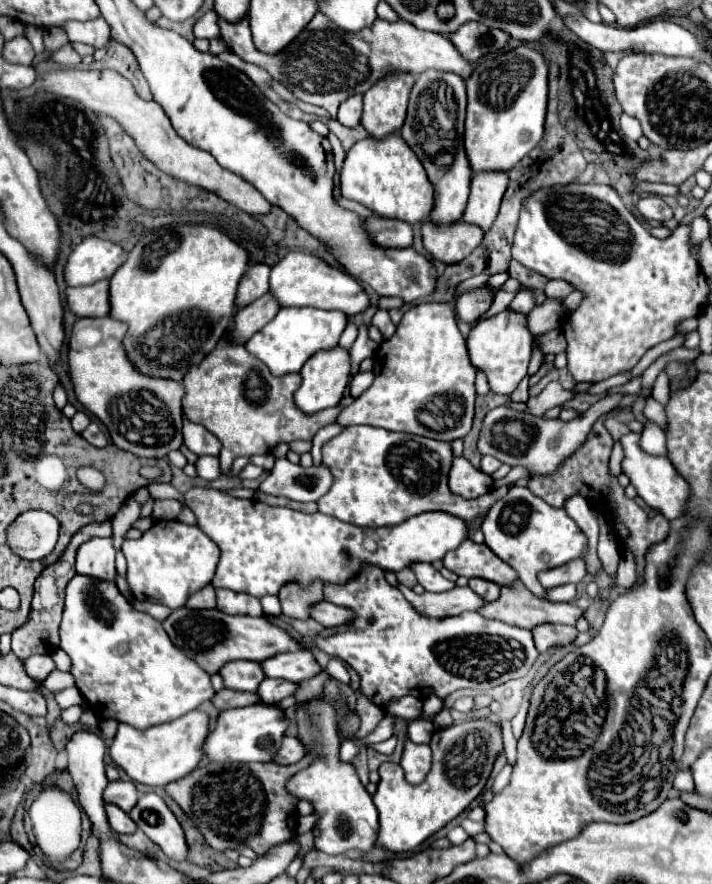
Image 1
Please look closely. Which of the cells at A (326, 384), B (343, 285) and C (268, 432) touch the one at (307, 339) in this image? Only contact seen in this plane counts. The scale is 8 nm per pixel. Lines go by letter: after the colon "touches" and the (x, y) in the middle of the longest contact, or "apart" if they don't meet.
A: touches (314, 353)
B: touches (316, 308)
C: touches (266, 365)

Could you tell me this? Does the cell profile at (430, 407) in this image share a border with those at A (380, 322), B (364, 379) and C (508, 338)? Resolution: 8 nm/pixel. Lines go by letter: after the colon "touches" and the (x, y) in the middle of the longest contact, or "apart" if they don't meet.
A: touches (393, 334)
B: touches (369, 386)
C: touches (468, 355)

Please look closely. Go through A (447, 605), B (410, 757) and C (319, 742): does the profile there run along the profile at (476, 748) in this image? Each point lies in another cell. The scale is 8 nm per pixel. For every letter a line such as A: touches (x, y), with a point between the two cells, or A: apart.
A: apart
B: touches (426, 773)
C: touches (377, 819)

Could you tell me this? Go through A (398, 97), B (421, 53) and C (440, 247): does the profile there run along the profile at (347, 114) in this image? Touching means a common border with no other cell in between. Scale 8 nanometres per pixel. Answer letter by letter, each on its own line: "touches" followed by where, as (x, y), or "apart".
A: touches (361, 108)
B: touches (345, 100)
C: apart

